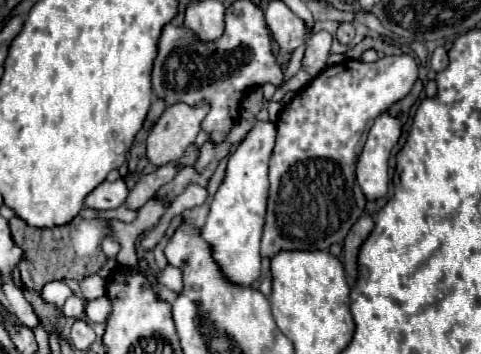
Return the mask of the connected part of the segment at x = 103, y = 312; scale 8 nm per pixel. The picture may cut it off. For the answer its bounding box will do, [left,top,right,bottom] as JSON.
[85,295,111,323]

